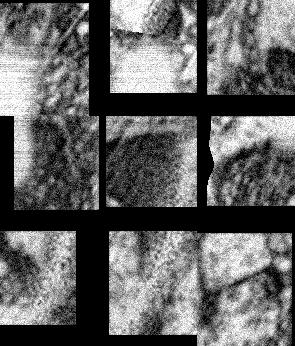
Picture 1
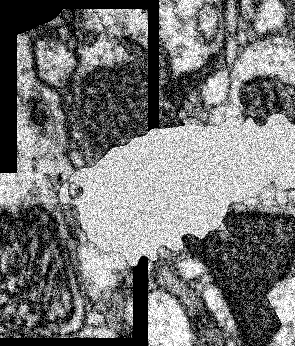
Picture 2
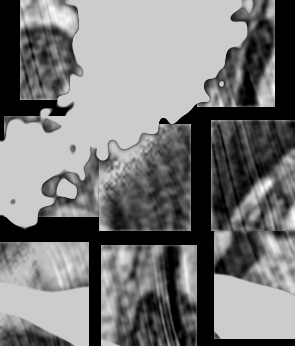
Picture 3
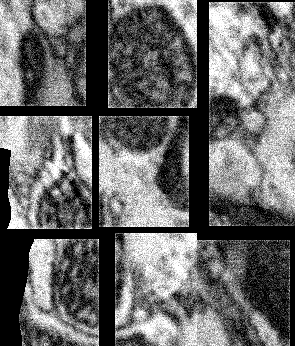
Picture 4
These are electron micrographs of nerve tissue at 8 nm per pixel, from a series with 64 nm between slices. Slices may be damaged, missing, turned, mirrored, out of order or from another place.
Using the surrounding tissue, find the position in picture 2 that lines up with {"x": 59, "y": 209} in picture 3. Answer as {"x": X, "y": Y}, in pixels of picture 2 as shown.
{"x": 114, "y": 327}

